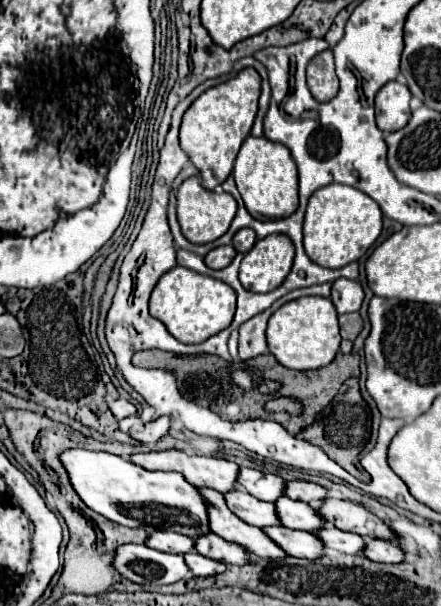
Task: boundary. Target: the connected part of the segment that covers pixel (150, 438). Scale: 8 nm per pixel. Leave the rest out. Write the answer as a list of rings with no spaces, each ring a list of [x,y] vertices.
[[[162,416],[154,422],[140,422],[140,420],[122,420],[120,430],[130,434],[140,442],[158,442],[170,430],[170,416]]]

